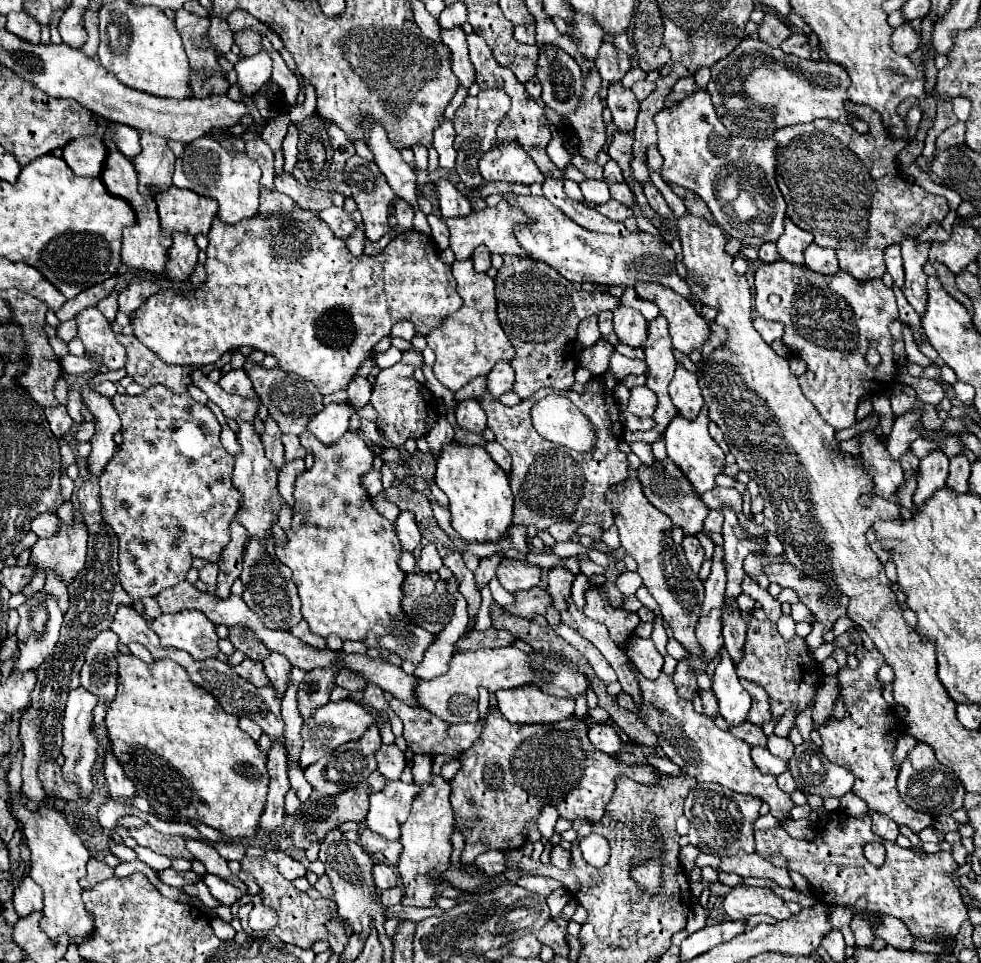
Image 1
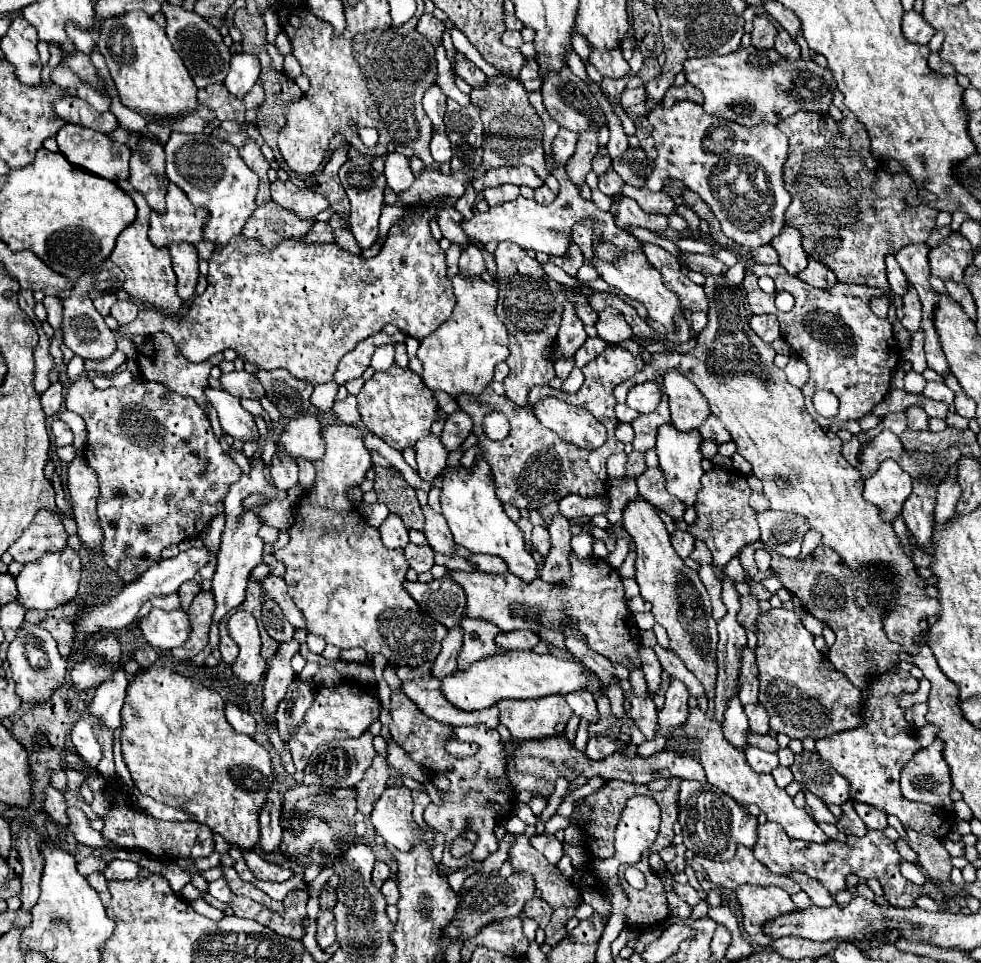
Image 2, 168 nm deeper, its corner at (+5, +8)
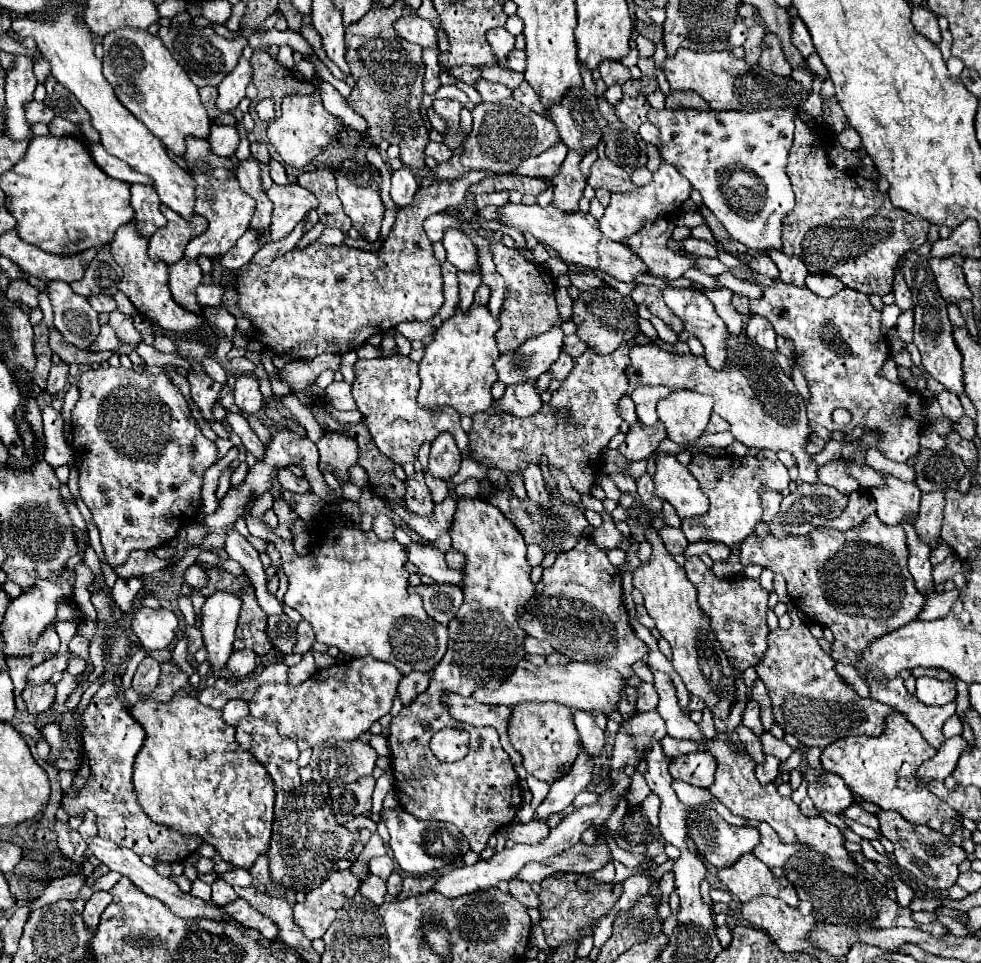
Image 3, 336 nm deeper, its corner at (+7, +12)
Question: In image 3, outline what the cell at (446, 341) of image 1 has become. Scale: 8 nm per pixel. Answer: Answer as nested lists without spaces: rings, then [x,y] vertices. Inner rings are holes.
[[[473,303],[467,311],[459,305],[455,315],[449,317],[433,335],[431,343],[425,345],[425,355],[419,363],[421,387],[417,393],[417,403],[421,407],[451,405],[461,415],[475,415],[489,409],[491,405],[491,385],[497,381],[493,363],[499,359],[499,349],[495,333],[499,329],[499,319],[491,315],[485,305]]]

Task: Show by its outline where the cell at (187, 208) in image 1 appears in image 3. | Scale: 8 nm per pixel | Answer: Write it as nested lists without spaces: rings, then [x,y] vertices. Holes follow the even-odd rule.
[[[161,203],[161,213],[167,219],[163,229],[157,229],[149,239],[149,257],[161,259],[165,263],[175,263],[183,257],[185,245],[205,231],[205,217],[193,213],[193,221],[183,219],[181,215],[173,213],[167,205]]]

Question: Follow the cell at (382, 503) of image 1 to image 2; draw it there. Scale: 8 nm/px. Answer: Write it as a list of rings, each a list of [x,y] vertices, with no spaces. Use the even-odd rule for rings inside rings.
[[[383,503],[367,505],[367,507],[365,507],[365,511],[363,511],[365,521],[367,521],[369,525],[373,525],[373,527],[379,527],[387,515],[389,515],[389,509],[387,509]]]

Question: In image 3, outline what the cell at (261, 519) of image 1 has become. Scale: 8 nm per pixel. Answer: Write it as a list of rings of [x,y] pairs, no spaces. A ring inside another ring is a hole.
[[[217,591],[207,597],[203,605],[203,643],[207,647],[207,659],[213,669],[221,669],[229,655],[235,639],[235,627],[241,611],[241,597],[233,591]]]

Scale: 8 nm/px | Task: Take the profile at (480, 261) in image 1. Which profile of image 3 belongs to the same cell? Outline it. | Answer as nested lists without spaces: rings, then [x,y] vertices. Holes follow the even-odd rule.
[[[459,271],[459,295],[461,295],[461,309],[469,309],[473,303],[473,295],[477,287],[481,285],[481,273],[479,271]]]

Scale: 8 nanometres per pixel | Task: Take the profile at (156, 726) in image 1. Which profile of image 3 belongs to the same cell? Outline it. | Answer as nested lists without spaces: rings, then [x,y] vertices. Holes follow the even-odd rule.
[[[177,693],[167,703],[143,697],[143,701],[135,703],[129,713],[145,729],[145,743],[133,765],[133,785],[145,813],[161,825],[203,837],[203,841],[213,845],[225,861],[235,867],[251,869],[257,855],[267,853],[271,839],[275,785],[265,765],[255,761],[249,751],[241,749],[235,741],[235,727],[223,721],[221,711],[203,705],[193,695]]]

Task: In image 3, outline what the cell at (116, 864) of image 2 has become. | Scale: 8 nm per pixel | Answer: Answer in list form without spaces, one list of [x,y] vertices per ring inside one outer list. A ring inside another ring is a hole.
[[[83,871],[67,875],[67,877],[61,877],[61,879],[53,879],[49,883],[49,887],[45,889],[45,893],[31,905],[31,911],[37,909],[37,907],[45,907],[45,905],[57,903],[61,899],[75,899],[79,895],[81,887],[83,887],[83,881],[85,881],[85,873]]]

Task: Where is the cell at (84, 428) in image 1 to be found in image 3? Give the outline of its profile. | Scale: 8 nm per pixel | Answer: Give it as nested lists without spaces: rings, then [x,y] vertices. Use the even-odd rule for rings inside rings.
[[[53,407],[43,409],[43,425],[45,425],[45,455],[43,459],[53,465],[69,465],[73,461],[73,449],[65,443],[63,437],[63,417]]]

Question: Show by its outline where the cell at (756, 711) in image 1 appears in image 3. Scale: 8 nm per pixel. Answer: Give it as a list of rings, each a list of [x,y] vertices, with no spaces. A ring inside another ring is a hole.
[[[749,701],[745,711],[743,711],[743,725],[749,727],[755,735],[761,735],[765,729],[761,725],[761,719],[759,719],[759,709],[757,709],[757,701]]]

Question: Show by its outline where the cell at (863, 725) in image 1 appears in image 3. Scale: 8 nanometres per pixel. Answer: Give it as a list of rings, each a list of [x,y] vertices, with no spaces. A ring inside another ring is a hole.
[[[895,711],[885,717],[885,729],[879,737],[857,735],[839,739],[823,749],[821,763],[825,769],[839,775],[863,801],[871,801],[881,809],[897,811],[915,825],[927,825],[943,835],[951,835],[953,831],[961,829],[961,815],[937,799],[931,791],[917,785],[913,779],[913,769],[933,757],[933,753],[935,747],[923,739],[919,729],[913,727],[913,723],[909,723],[901,711]]]

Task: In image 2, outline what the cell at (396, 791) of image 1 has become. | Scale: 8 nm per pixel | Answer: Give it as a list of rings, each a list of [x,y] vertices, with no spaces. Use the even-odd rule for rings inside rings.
[[[387,787],[383,795],[375,801],[371,823],[389,845],[403,853],[411,851],[413,845],[419,845],[419,841],[425,841],[429,849],[433,849],[435,847],[433,833],[423,831],[413,821],[411,811],[413,811],[411,789]]]

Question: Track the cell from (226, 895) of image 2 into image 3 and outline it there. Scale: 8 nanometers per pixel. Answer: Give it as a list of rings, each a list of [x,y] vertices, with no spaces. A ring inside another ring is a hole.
[[[217,877],[211,887],[213,887],[213,903],[215,903],[215,905],[221,905],[221,907],[223,907],[223,905],[227,905],[229,901],[235,901],[235,899],[237,899],[233,887],[231,887],[229,883],[225,883],[221,877]]]

